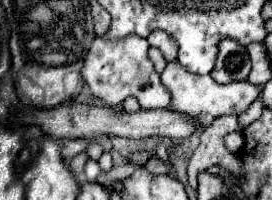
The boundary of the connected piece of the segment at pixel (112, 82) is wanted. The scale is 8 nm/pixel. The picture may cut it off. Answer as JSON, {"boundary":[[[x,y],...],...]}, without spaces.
{"boundary":[[[127,36],[125,40],[119,42],[95,38],[83,66],[83,78],[89,84],[91,94],[103,100],[107,106],[117,106],[127,96],[133,96],[139,100],[141,108],[167,108],[169,104],[167,90],[163,88],[159,74],[153,70],[153,64],[147,58],[147,50],[149,50],[147,40],[139,36]]]}

